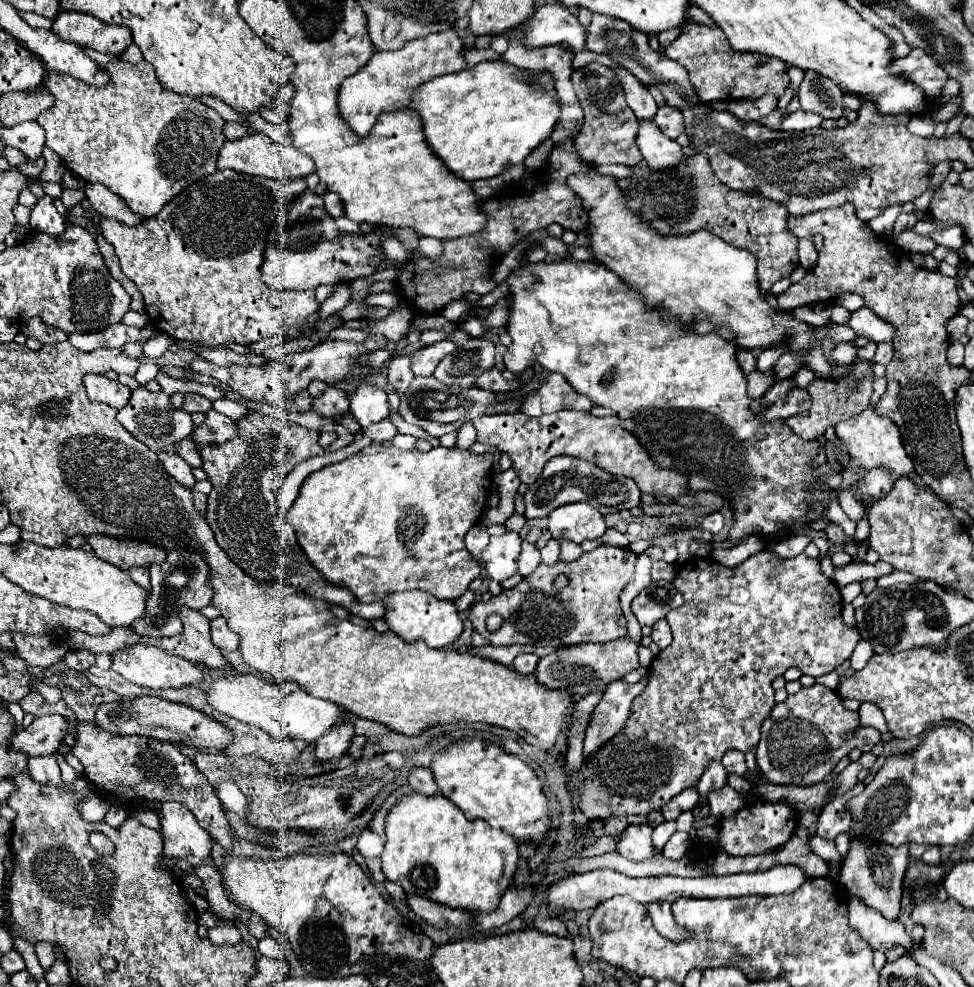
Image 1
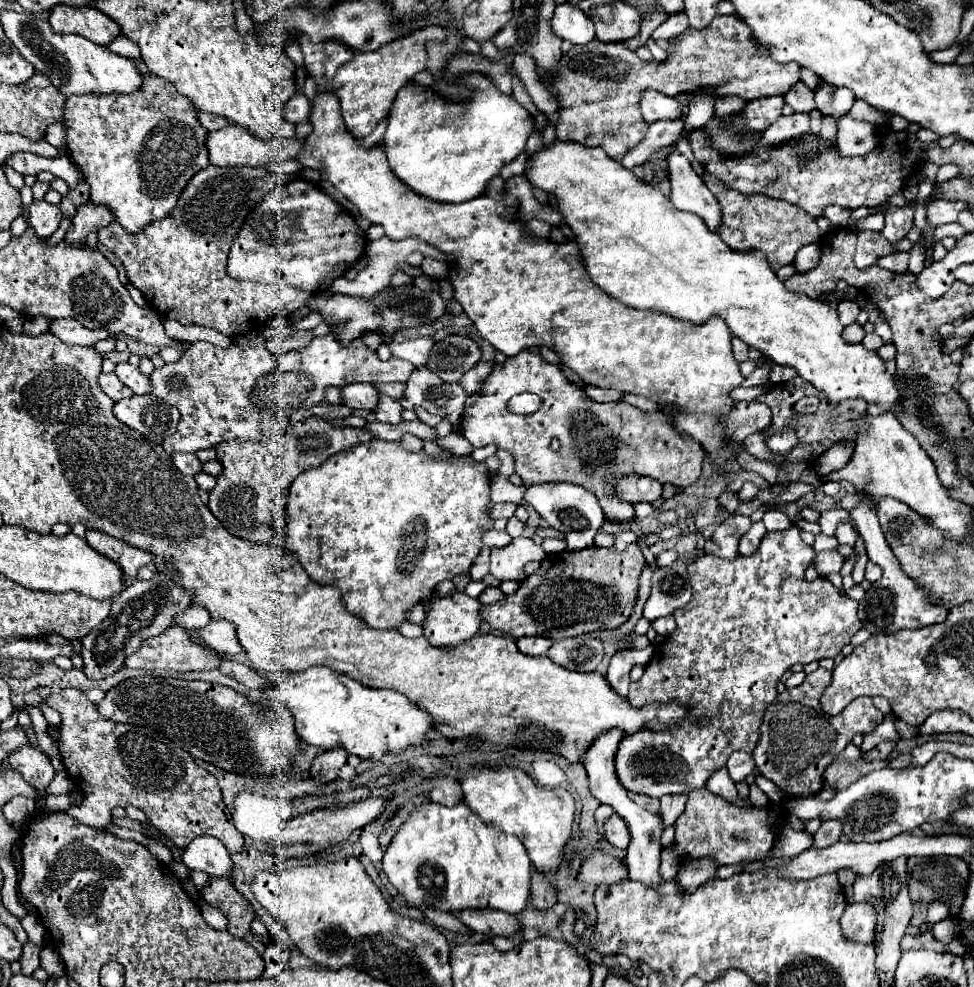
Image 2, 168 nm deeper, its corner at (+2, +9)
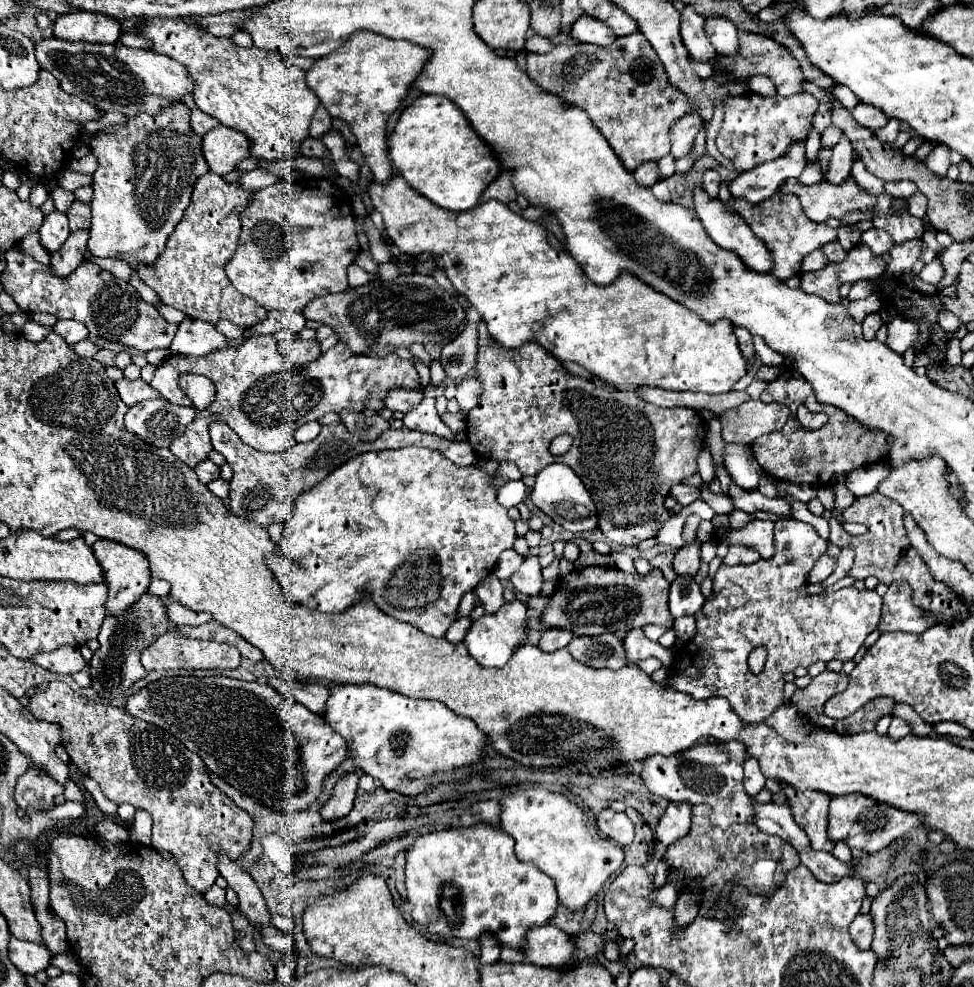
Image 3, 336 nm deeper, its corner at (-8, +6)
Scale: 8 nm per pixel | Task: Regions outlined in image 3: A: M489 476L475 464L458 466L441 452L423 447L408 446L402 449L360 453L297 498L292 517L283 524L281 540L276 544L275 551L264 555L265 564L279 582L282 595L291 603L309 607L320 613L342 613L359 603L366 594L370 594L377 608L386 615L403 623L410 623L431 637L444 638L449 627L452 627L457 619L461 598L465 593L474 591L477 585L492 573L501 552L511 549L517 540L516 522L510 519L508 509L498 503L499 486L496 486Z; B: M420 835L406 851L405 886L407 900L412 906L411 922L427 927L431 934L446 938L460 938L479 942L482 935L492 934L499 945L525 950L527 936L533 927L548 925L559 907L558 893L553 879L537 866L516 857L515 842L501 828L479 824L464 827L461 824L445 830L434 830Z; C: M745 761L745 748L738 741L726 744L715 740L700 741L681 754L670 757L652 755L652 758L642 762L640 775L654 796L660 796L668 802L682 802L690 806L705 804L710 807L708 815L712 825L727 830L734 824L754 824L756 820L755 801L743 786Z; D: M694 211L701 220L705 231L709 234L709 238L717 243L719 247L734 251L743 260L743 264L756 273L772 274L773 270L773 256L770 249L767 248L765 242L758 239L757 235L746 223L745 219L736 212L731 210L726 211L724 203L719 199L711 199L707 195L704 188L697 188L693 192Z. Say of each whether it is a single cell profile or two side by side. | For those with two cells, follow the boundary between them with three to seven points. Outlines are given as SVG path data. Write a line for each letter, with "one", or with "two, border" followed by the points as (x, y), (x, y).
A: one
B: one
C: one
D: one

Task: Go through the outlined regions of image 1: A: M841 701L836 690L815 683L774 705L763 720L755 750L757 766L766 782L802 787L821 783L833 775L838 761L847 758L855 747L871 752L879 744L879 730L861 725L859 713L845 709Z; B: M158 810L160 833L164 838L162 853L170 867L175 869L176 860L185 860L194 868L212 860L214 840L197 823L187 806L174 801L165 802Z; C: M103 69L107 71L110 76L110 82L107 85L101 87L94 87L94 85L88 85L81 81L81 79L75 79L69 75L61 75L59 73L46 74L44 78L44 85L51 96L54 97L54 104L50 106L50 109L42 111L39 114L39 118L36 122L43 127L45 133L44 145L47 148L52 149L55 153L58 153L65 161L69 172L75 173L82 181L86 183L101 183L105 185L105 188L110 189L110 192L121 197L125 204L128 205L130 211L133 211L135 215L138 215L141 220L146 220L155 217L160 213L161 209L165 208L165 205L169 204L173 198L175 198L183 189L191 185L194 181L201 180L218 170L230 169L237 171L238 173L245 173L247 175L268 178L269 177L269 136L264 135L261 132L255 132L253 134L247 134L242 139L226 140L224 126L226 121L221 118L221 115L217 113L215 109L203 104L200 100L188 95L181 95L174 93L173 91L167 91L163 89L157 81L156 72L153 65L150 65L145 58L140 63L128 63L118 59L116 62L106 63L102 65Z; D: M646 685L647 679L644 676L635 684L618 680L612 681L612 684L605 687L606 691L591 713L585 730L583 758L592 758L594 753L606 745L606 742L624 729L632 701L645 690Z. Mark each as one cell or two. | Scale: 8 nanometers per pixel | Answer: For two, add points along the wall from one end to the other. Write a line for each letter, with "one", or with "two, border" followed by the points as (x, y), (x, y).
A: one
B: one
C: two, border (226, 140), (217, 155), (216, 166), (218, 169)
D: one

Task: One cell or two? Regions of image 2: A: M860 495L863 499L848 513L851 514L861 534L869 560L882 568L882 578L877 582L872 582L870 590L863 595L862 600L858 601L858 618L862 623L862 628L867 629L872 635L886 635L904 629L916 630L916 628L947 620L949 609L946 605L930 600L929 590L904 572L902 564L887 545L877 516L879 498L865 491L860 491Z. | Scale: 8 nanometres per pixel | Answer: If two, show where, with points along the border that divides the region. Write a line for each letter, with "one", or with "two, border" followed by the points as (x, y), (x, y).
A: one

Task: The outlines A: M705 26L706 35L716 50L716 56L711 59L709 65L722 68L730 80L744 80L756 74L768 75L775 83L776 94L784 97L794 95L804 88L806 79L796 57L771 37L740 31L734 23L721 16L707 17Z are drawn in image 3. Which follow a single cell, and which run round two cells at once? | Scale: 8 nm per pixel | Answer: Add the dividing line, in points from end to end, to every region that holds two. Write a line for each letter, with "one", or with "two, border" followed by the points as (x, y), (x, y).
A: two, border (738, 30), (739, 47), (737, 53), (731, 57), (716, 54)

